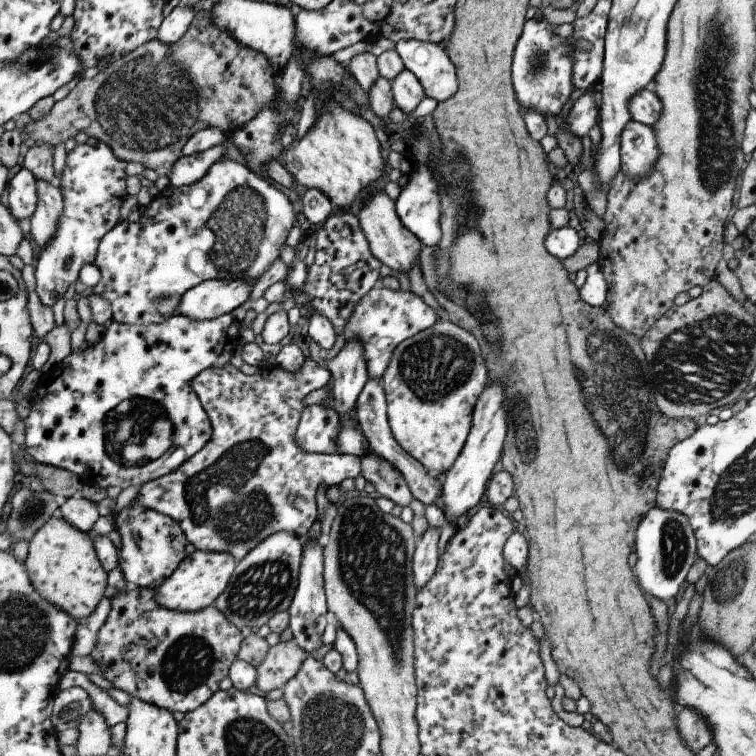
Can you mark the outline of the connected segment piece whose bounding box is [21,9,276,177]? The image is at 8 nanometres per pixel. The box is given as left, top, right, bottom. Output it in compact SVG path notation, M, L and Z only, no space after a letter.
M210 10L195 11L185 34L169 45L160 62L151 60L151 42L145 42L118 58L113 58L104 68L78 79L75 88L58 102L41 120L31 120L21 128L27 144L46 143L51 146L73 138L83 132L88 137L101 140L109 146L117 160L139 162L145 169L169 176L173 162L180 157L181 147L195 131L203 128L219 128L226 136L236 126L243 126L273 100L275 72L263 54L237 44L227 30L219 30L211 24Z

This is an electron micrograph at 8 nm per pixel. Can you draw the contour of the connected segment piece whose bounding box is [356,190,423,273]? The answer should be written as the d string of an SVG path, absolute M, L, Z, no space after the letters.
M371 191L369 198L362 203L356 216L371 254L381 264L385 264L389 270L405 273L407 268L411 268L411 262L418 260L420 248L423 245L397 218L394 210L394 201L385 192Z

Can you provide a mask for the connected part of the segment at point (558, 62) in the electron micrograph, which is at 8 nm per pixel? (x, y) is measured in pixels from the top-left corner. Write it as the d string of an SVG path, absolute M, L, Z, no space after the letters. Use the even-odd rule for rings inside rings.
M542 17L540 20L531 18L523 24L523 32L515 44L511 62L511 82L519 106L541 112L545 120L549 115L556 117L561 112L561 106L575 90L571 84L571 50L565 42L566 38L555 35L555 25L549 23L550 20Z

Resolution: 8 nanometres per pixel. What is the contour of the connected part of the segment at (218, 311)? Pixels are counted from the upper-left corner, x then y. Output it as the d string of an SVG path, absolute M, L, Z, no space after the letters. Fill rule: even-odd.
M234 277L233 279L205 279L179 298L175 308L189 320L211 320L230 313L237 306L249 300L255 280Z

